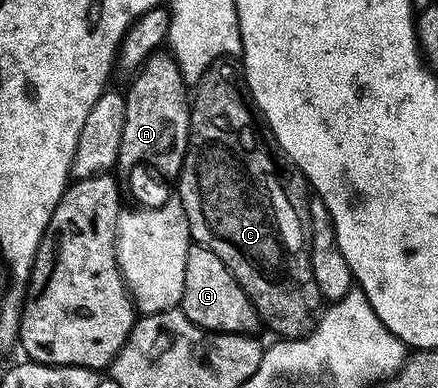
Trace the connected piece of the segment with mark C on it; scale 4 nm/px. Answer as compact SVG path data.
M237 55L221 56L206 67L193 89L188 134L190 145L186 147L182 168L176 177L176 199L186 215L191 241L212 250L212 254L224 262L226 269L246 291L246 297L254 303L265 327L267 324L272 331L279 332L279 337L297 338L314 327L324 304L312 274L308 224L294 205L294 196L298 200L307 199L306 175L274 141L258 103L242 81L243 76L242 61Z

